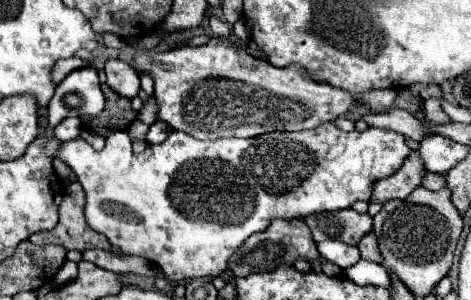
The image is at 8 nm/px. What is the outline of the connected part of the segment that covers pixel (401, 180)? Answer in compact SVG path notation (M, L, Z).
M413 153L395 175L391 175L389 179L377 181L371 201L387 203L389 199L405 199L413 189L421 185L421 179L425 177L425 173L427 171L423 167L419 153Z

